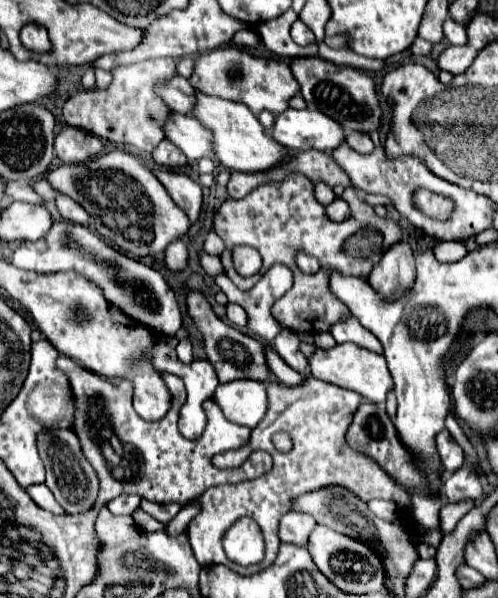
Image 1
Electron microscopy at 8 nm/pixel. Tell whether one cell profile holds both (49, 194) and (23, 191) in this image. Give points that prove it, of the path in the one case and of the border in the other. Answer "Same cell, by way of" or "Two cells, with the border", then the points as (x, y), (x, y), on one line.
Two cells, with the border (30, 182), (32, 188), (34, 189), (34, 192), (36, 192), (38, 196), (41, 196), (43, 198), (43, 201)

